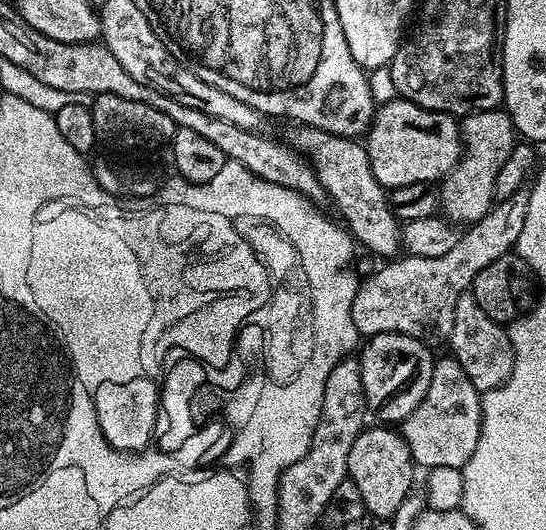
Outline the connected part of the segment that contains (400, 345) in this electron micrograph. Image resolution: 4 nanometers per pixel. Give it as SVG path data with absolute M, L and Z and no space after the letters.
M386 332L370 337L362 348L357 359L361 366L361 382L368 409L379 419L376 421L402 422L409 414L413 414L413 410L417 410L417 406L421 406L425 390L429 390L435 365L433 355L431 356L430 350L427 349L430 347L412 336L400 332Z

